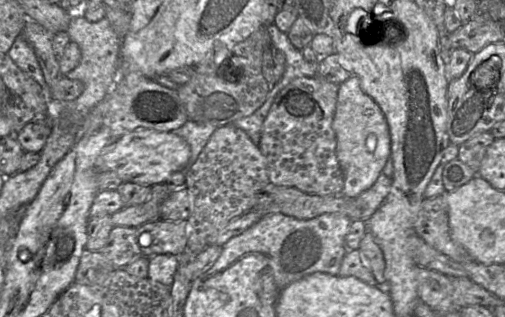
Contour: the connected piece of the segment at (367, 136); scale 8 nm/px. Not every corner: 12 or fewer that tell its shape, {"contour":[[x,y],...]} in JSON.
{"contour":[[357,76],[339,85],[332,128],[356,198],[391,155],[378,104]]}

